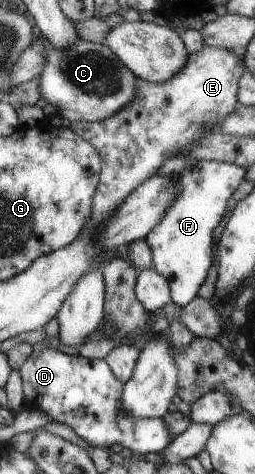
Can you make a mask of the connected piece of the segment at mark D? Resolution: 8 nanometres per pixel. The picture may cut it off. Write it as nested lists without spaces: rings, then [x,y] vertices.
[[[42,342],[31,343],[32,351],[26,361],[19,367],[21,377],[21,387],[23,391],[23,403],[26,409],[37,409],[47,413],[51,421],[67,425],[90,446],[108,448],[110,445],[120,445],[126,447],[131,453],[146,455],[146,453],[159,453],[173,436],[169,434],[169,429],[164,425],[162,418],[135,418],[126,415],[124,411],[118,411],[114,415],[114,407],[118,407],[118,387],[122,387],[122,382],[115,376],[112,369],[108,369],[109,364],[104,359],[88,359],[80,355],[71,356],[45,347]]]

